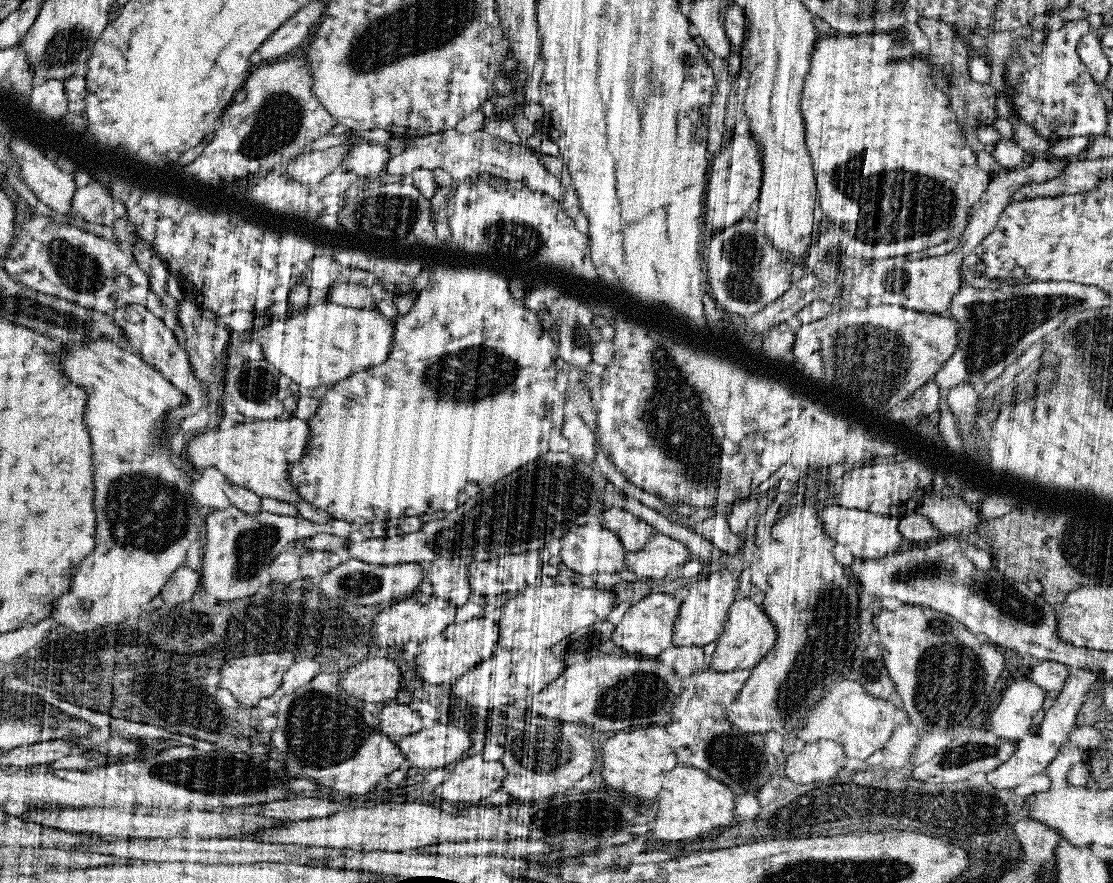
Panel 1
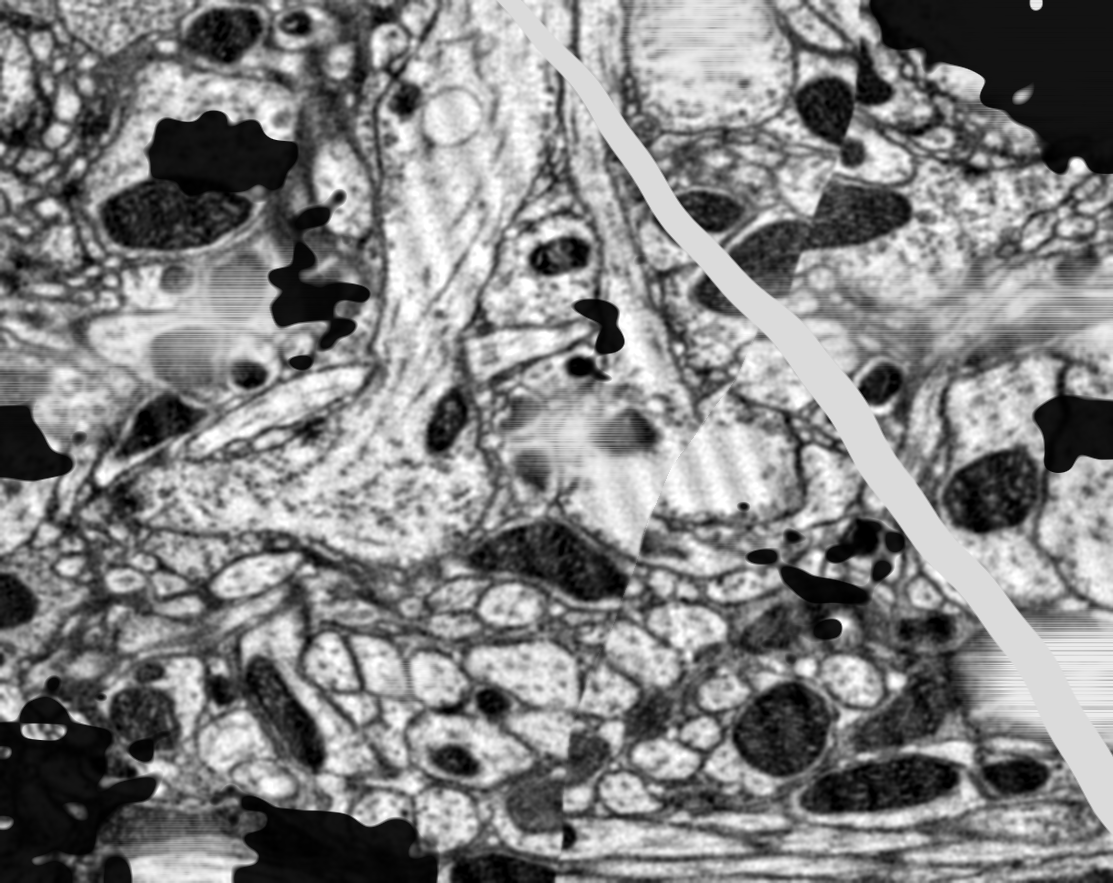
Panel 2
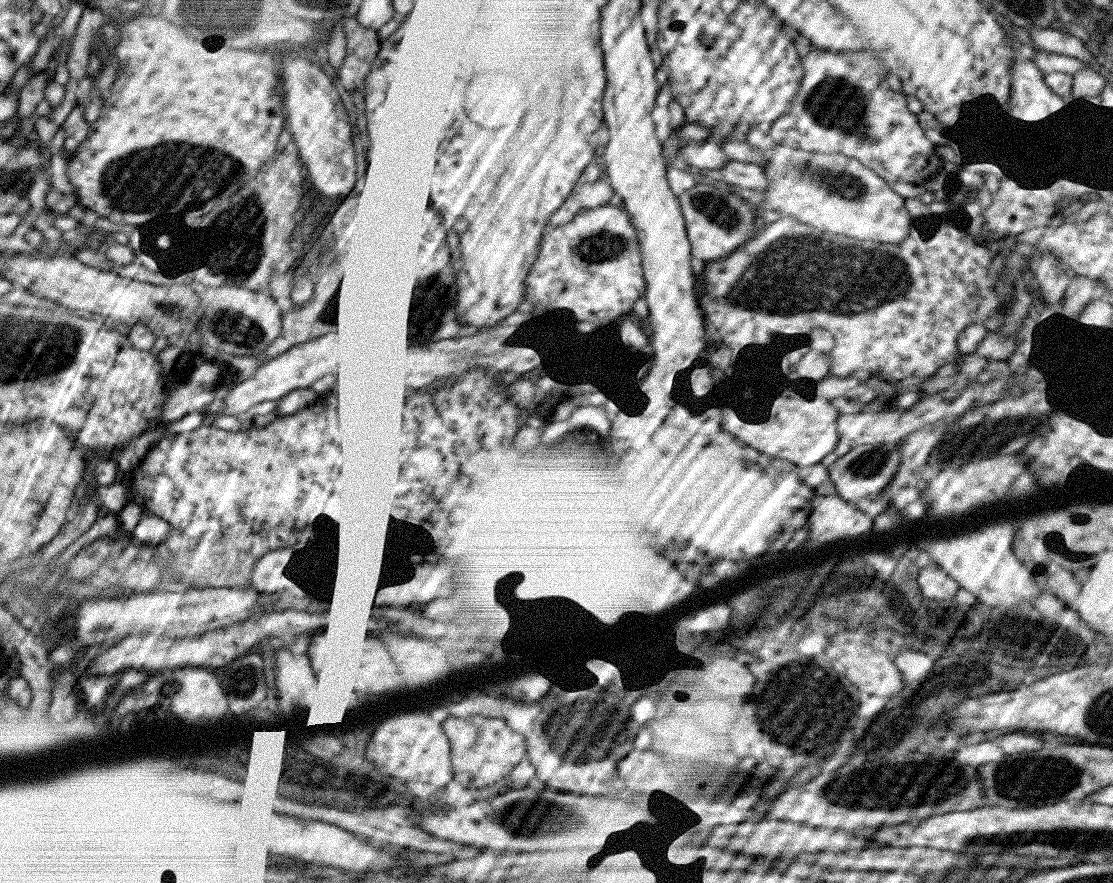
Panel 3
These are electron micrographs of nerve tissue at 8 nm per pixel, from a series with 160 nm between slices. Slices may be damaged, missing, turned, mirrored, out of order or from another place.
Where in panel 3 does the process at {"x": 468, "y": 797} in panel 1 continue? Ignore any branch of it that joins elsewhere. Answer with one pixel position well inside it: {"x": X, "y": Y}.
{"x": 643, "y": 772}

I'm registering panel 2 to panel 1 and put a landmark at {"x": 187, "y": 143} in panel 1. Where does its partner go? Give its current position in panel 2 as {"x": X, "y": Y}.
{"x": 939, "y": 83}

